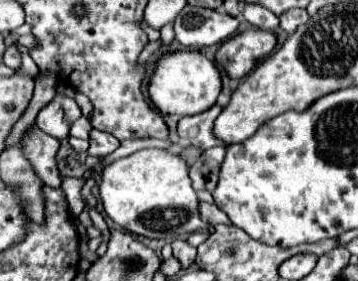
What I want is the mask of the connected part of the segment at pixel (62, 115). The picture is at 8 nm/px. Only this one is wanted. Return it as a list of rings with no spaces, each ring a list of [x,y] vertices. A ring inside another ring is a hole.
[[[54,95],[54,99],[38,113],[36,117],[36,125],[56,137],[56,139],[62,139],[62,137],[68,137],[68,131],[70,131],[70,125],[80,117],[80,107],[78,103],[72,99],[72,97],[66,97],[66,95]]]

